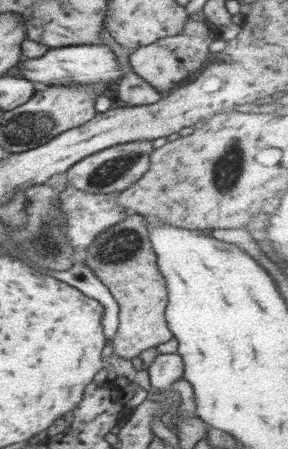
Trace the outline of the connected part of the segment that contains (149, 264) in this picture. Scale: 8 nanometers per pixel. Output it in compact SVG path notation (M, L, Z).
M130 211L122 223L112 225L106 232L77 257L106 285L119 307L119 326L112 338L113 349L118 356L131 360L144 349L156 347L172 339L165 318L168 301L166 281L158 270L157 256L148 243L150 231L145 216Z

